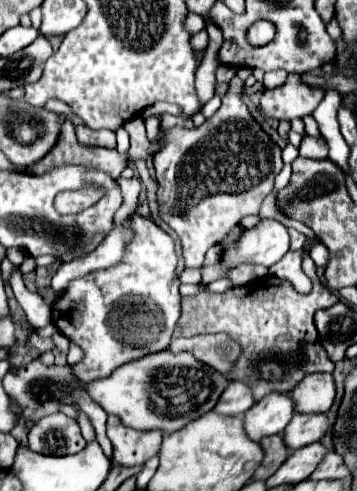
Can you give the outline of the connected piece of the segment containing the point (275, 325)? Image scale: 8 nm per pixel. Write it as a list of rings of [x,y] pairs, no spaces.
[[[310,255],[302,257],[302,271],[314,283],[310,295],[300,295],[294,291],[292,283],[266,275],[254,283],[232,287],[226,293],[202,291],[192,297],[182,297],[180,301],[182,317],[178,325],[182,327],[182,335],[224,331],[234,341],[238,341],[242,355],[238,355],[234,371],[228,371],[224,377],[228,381],[246,383],[252,389],[256,401],[274,391],[290,393],[310,373],[334,371],[334,363],[320,345],[318,331],[314,327],[314,313],[318,309],[328,309],[338,301],[338,297],[322,285]]]

